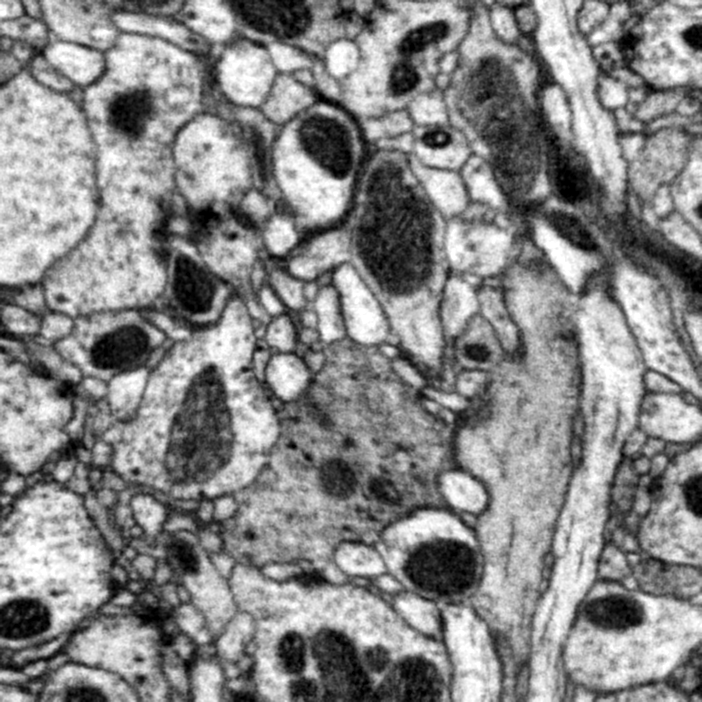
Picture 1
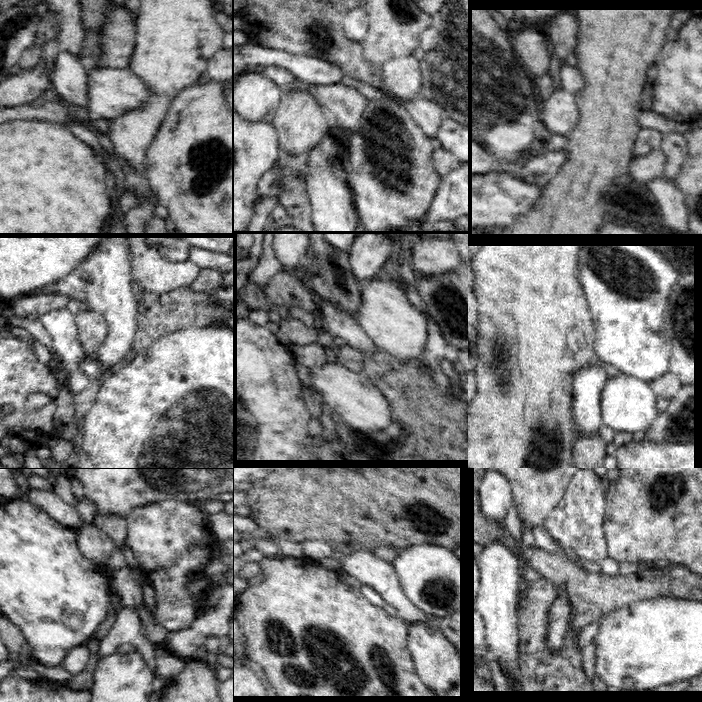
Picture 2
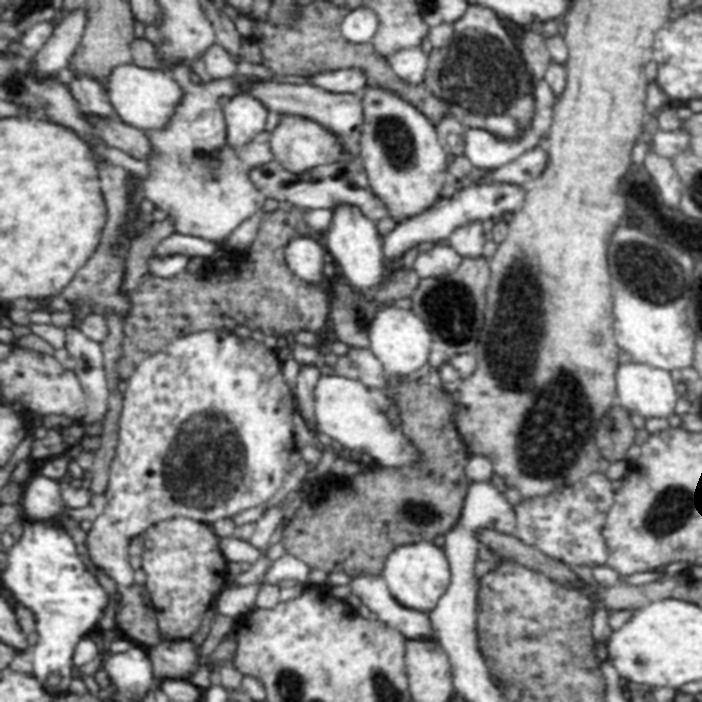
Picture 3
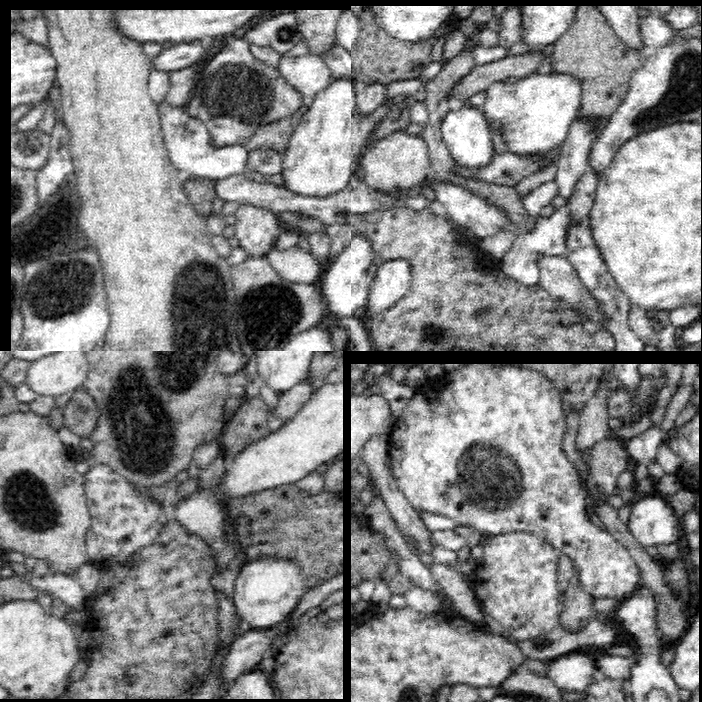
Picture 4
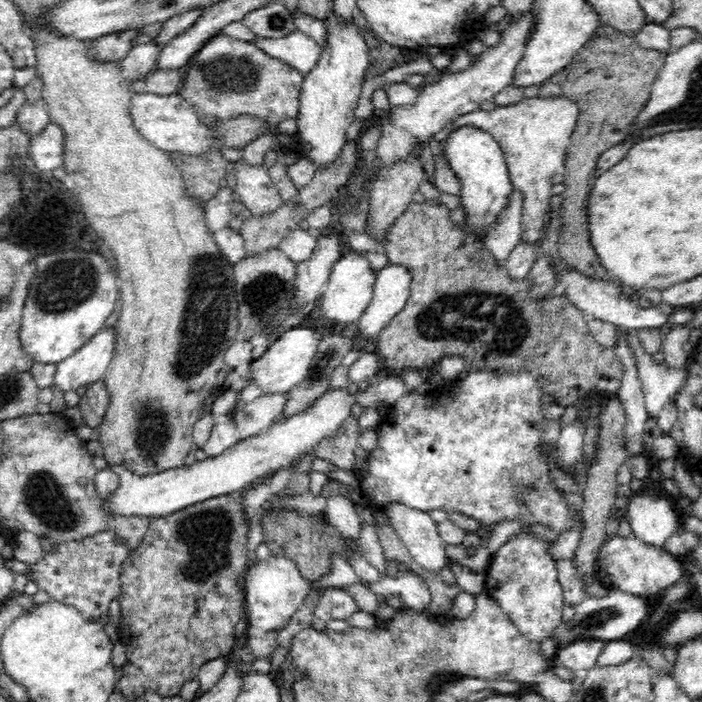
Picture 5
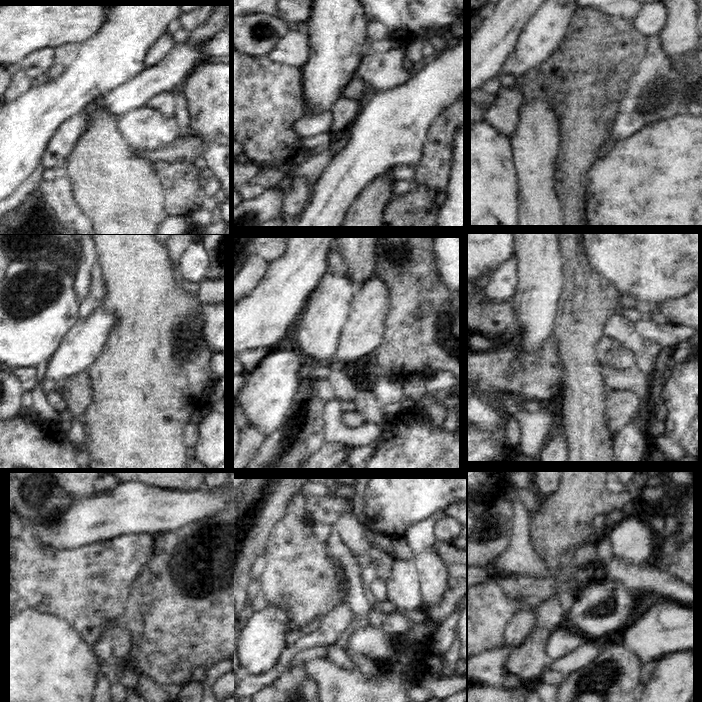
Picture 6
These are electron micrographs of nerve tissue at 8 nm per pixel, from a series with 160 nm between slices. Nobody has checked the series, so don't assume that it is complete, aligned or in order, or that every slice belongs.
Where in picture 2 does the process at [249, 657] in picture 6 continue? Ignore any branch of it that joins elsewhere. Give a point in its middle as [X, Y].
[434, 580]

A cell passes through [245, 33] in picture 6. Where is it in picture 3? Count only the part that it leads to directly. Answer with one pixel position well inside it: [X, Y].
[440, 9]

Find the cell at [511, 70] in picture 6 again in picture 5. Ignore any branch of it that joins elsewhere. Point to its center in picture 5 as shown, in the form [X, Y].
[566, 22]

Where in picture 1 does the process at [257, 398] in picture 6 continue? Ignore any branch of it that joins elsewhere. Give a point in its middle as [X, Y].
[362, 318]

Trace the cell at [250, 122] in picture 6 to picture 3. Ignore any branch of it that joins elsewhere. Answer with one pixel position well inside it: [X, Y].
[481, 77]

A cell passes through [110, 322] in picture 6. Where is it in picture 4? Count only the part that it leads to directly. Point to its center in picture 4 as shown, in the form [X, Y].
[63, 373]

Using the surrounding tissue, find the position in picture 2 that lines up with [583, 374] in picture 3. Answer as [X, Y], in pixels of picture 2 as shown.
[564, 383]

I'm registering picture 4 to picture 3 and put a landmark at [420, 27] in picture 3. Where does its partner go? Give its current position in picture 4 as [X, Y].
[295, 46]

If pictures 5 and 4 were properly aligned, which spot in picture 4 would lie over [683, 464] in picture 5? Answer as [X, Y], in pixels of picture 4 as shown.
[678, 480]

